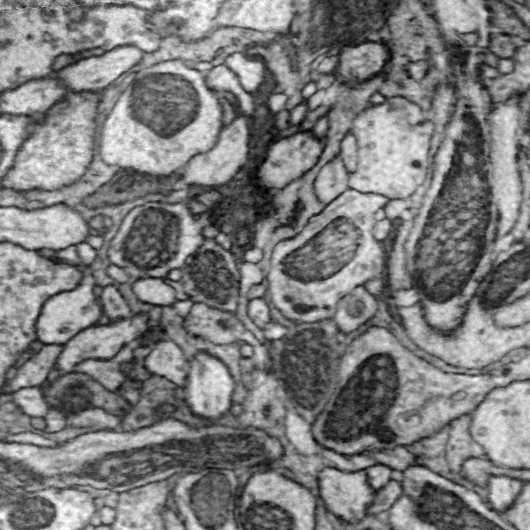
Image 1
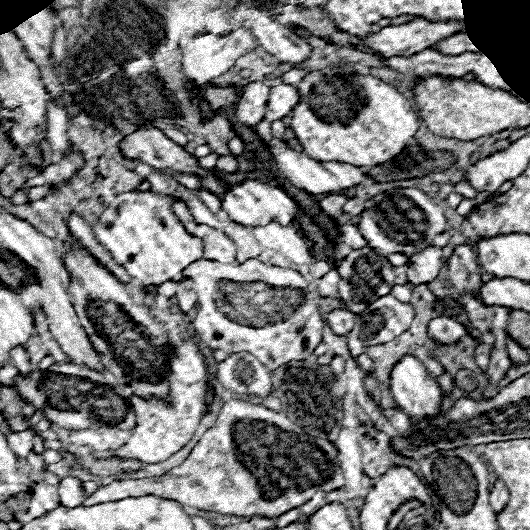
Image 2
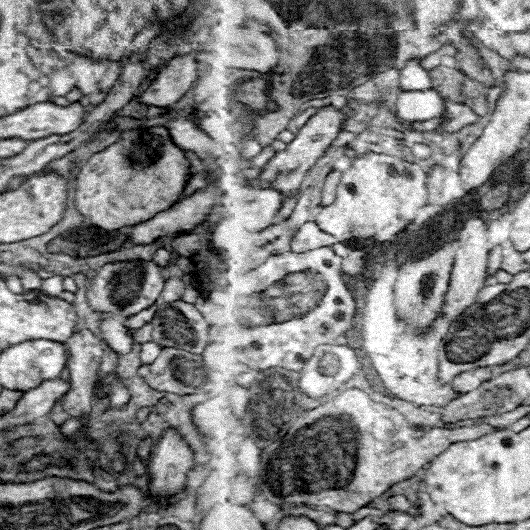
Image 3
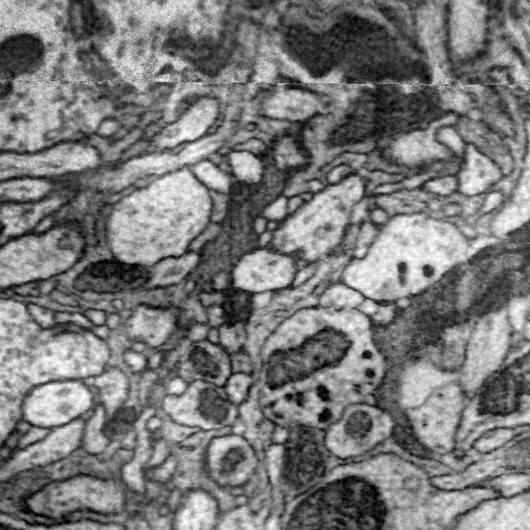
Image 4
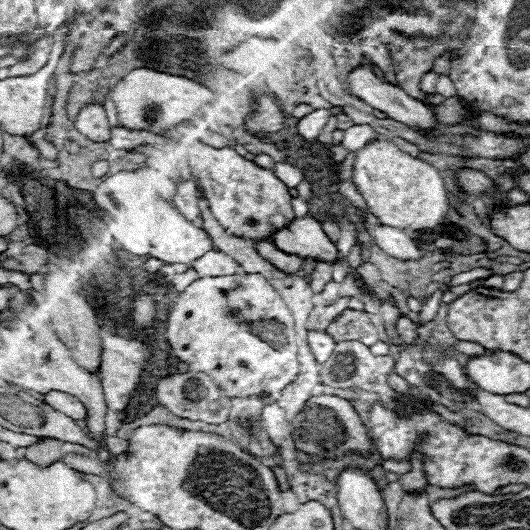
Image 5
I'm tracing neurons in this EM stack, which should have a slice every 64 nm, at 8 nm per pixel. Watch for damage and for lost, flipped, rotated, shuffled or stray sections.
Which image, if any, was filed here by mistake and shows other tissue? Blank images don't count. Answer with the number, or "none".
none

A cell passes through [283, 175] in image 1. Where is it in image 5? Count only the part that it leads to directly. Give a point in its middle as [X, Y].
[303, 236]

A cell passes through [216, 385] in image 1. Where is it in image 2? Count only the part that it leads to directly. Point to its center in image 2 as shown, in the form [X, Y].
[416, 393]

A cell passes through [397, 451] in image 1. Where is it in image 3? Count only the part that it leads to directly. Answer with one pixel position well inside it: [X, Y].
[393, 504]

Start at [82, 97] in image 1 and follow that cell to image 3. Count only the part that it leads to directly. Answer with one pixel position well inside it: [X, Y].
[39, 204]

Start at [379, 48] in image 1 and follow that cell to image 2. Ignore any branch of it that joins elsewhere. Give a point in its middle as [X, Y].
[151, 147]

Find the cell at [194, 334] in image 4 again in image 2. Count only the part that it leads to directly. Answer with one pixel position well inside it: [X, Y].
[350, 235]

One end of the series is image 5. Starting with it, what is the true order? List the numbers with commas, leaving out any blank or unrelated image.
5, 4, 3, 2, 1

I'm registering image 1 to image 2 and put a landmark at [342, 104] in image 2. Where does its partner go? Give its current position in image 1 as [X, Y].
[159, 110]

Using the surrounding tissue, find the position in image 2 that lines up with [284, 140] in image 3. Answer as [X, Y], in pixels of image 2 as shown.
[209, 153]

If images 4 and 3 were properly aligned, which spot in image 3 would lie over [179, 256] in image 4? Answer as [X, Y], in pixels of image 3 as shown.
[148, 220]

